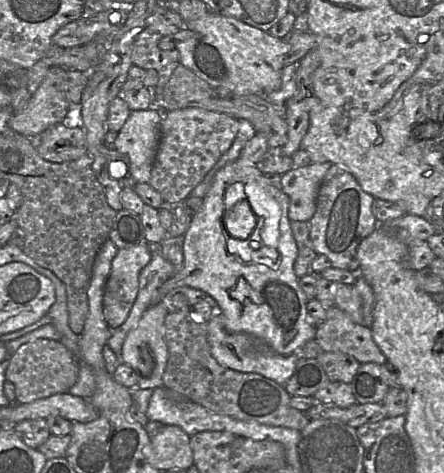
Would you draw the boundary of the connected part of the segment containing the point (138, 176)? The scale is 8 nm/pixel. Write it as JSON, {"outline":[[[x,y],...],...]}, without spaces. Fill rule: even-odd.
{"outline":[[[156,107],[131,111],[117,134],[114,149],[124,154],[129,161],[129,177],[133,183],[149,183],[151,170],[160,140],[160,125],[164,113]]]}

